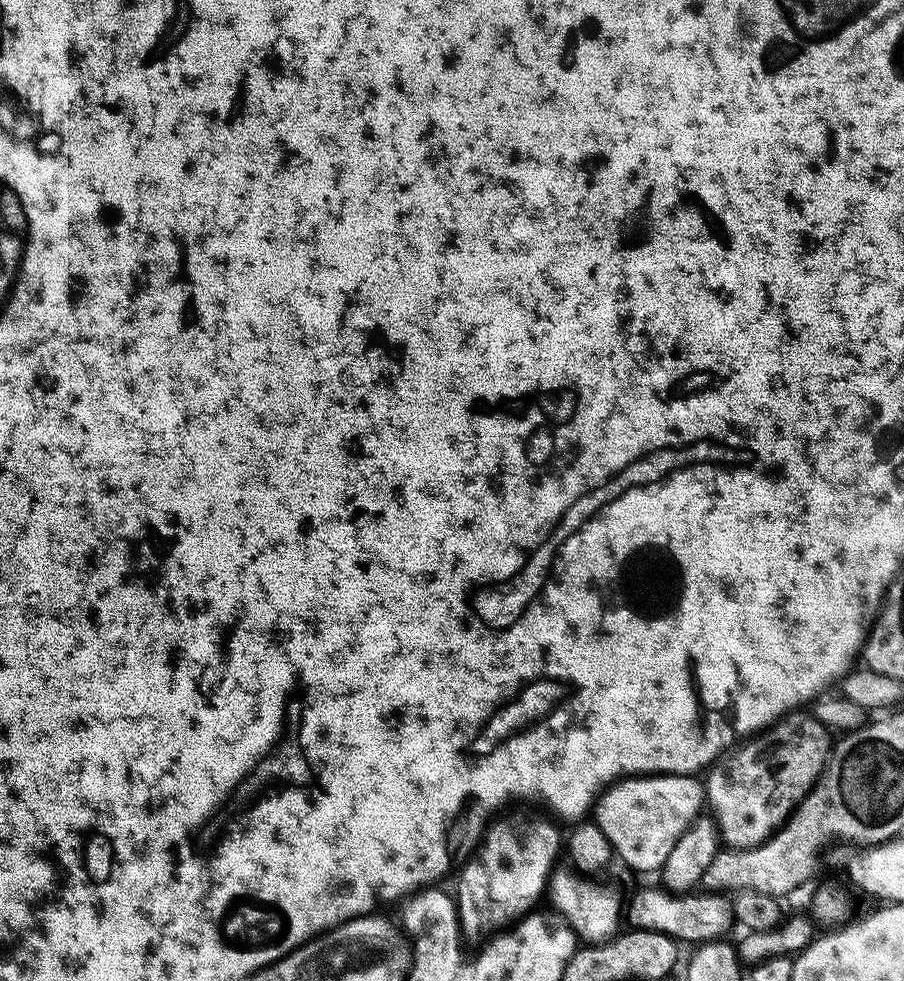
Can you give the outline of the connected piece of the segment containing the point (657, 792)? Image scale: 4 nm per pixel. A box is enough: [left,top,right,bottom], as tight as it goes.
[594,774,706,872]

